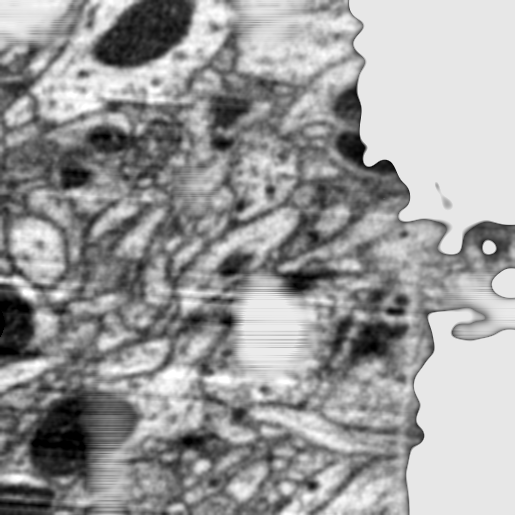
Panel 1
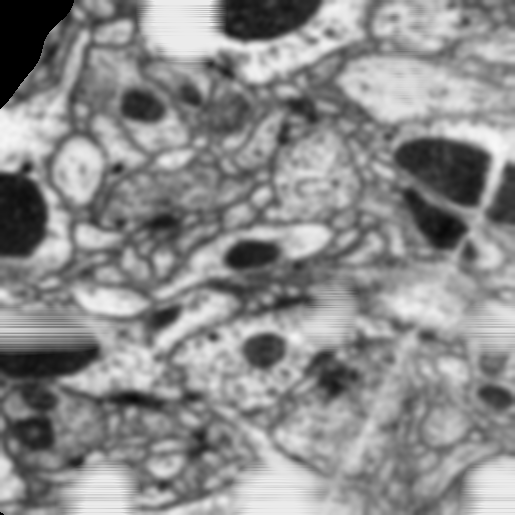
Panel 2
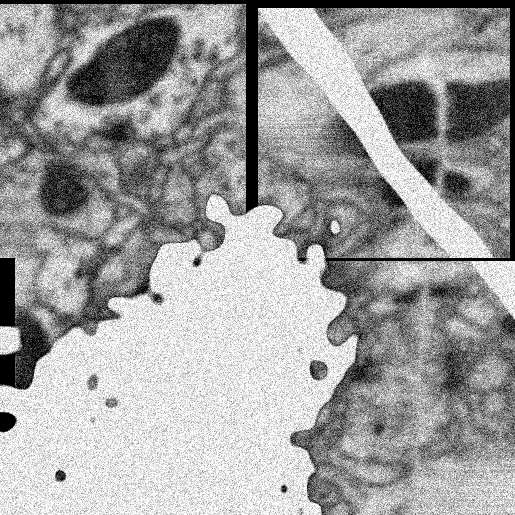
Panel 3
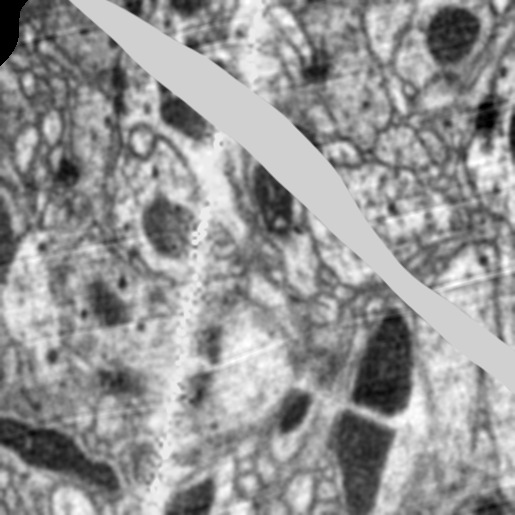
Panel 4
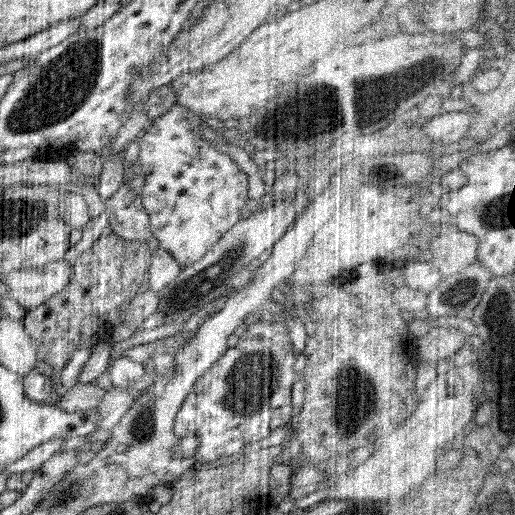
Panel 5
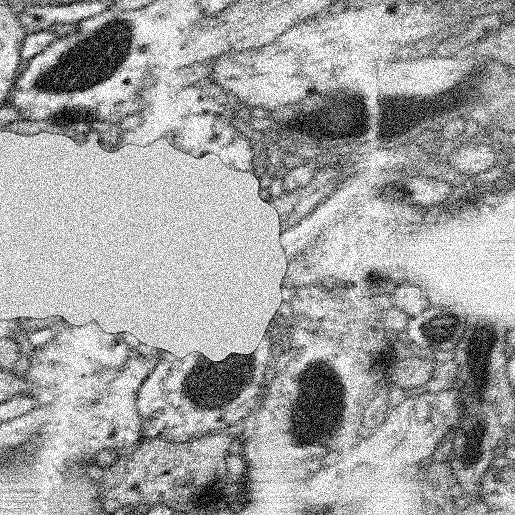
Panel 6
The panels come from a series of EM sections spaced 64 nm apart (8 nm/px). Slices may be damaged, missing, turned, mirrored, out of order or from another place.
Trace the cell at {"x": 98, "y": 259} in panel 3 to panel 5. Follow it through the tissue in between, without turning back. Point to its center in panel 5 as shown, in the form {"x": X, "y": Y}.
{"x": 28, "y": 286}

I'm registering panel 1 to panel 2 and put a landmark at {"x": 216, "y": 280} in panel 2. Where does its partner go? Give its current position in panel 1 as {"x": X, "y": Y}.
{"x": 212, "y": 299}

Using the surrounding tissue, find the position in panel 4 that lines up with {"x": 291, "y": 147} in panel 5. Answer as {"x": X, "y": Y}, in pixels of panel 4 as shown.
{"x": 366, "y": 341}

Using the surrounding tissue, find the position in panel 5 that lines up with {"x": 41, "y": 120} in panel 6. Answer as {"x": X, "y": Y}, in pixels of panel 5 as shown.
{"x": 24, "y": 158}

